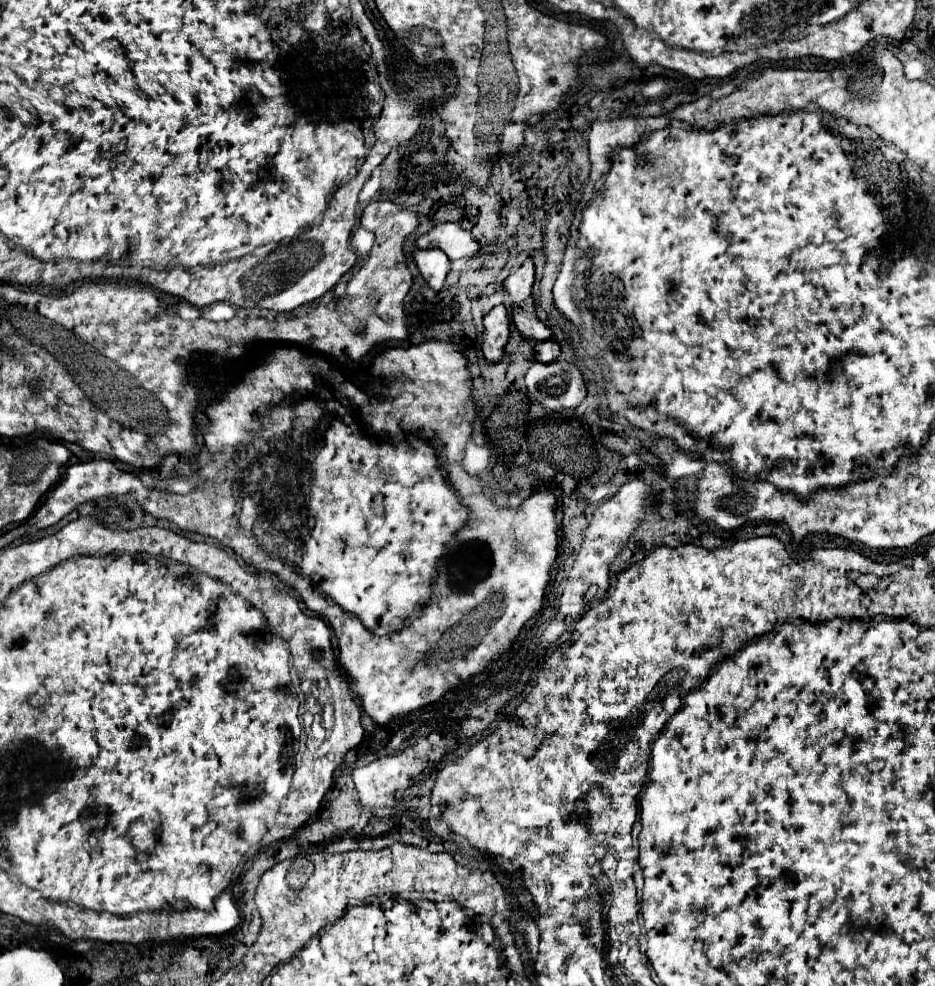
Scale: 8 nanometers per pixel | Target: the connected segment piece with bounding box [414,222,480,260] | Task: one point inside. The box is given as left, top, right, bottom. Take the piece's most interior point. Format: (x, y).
(455, 242)

